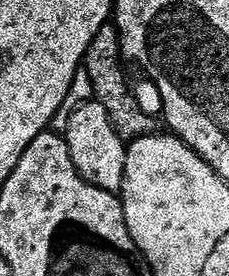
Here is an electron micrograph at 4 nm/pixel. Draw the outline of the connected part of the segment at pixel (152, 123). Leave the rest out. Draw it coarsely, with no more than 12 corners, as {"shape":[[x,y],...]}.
{"shape":[[118,28],[92,37],[84,68],[123,141],[159,134],[138,104]]}

